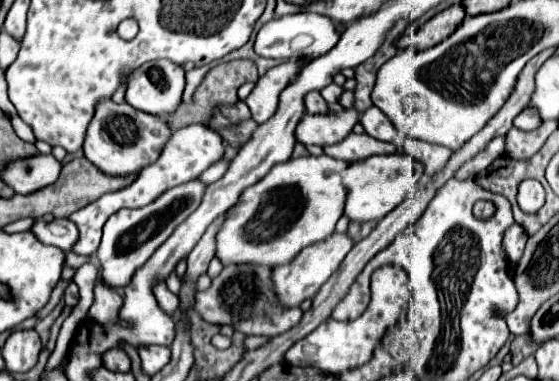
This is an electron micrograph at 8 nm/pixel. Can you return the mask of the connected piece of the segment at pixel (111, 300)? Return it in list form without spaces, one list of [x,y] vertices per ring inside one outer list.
[[[99,279],[97,285],[95,285],[95,301],[93,301],[87,317],[97,321],[97,323],[115,325],[119,321],[117,317],[119,317],[121,305],[123,305],[123,299],[115,291],[107,289]]]

